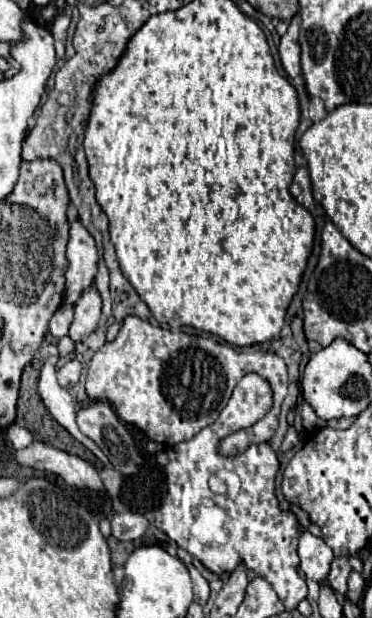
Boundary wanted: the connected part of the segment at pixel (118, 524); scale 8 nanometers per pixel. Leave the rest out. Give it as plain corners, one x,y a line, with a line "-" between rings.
119,512
111,520
111,530
117,540
139,540
147,530
147,518
135,512

